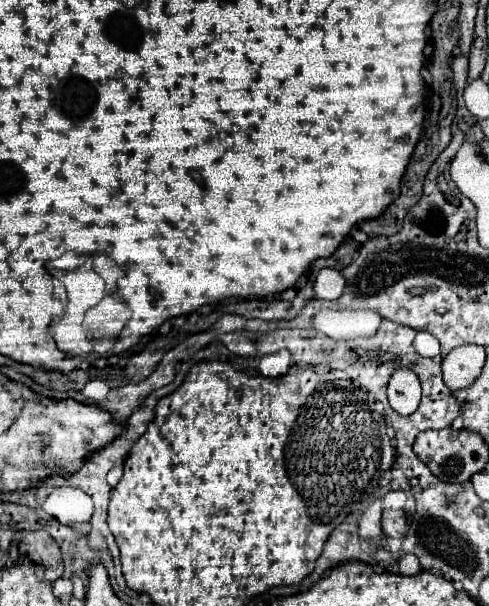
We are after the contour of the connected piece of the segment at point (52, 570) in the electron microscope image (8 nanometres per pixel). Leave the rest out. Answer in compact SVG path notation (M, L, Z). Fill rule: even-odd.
M45 529L39 531L27 531L23 533L23 539L19 541L21 555L27 555L33 563L39 563L45 567L45 579L55 581L63 575L61 565L61 551L57 549L57 543Z

